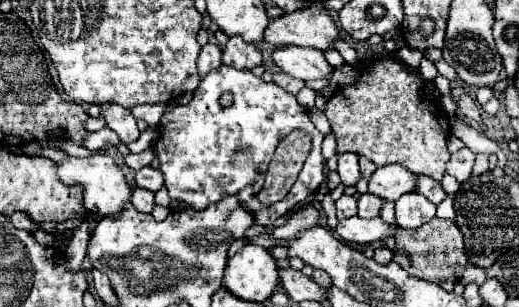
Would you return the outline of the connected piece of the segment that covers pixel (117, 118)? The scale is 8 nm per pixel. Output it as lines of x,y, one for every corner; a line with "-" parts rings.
111,103
111,105
103,107
103,115
105,115
107,127
111,127
121,137
123,143
135,141
139,137
139,129
137,129
135,117
131,115
129,109

